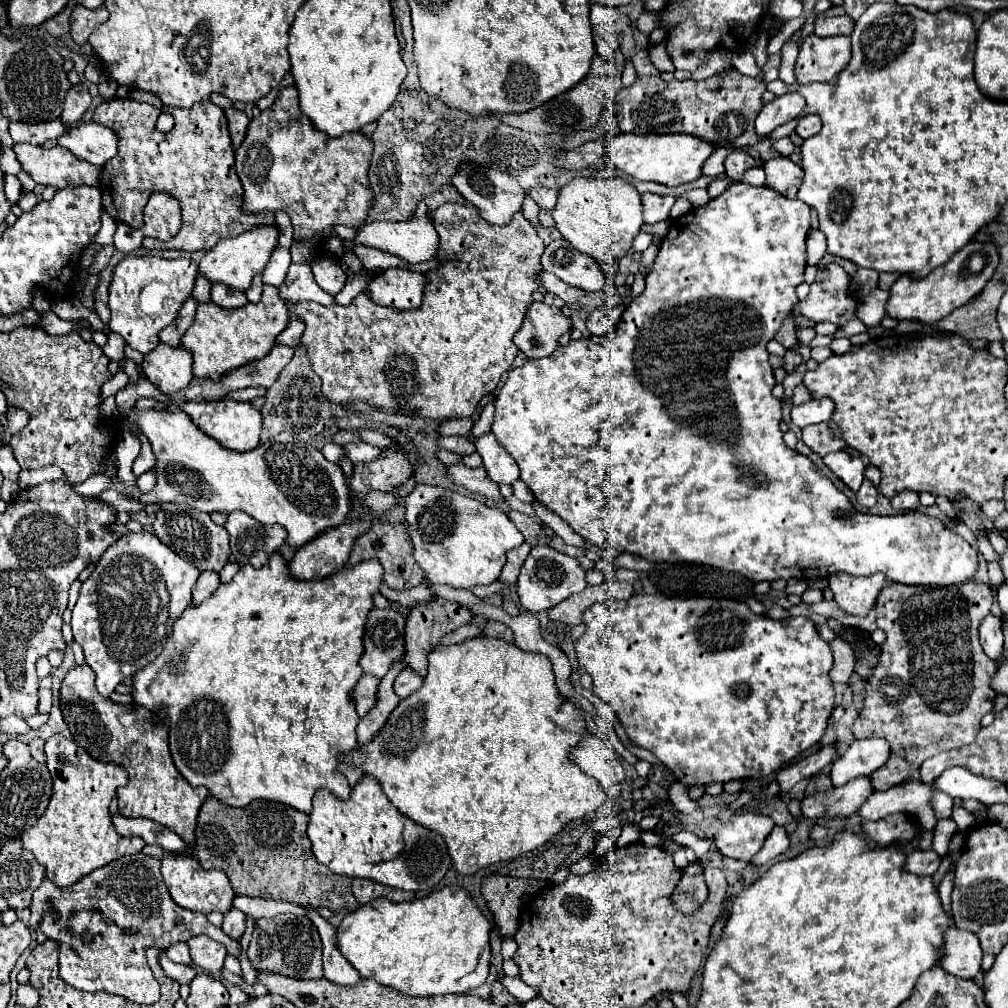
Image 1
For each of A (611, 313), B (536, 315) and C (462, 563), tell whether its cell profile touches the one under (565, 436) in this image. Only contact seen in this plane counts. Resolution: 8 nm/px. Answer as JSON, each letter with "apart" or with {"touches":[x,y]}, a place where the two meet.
{"A":{"touches":[614,328]},"B":{"touches":[543,356]},"C":"apart"}

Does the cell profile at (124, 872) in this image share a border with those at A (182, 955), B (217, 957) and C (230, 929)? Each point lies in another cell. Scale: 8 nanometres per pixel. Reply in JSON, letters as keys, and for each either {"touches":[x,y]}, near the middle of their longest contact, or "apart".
{"A":{"touches":[175,942]},"B":{"touches":[213,940]},"C":{"touches":[228,935]}}

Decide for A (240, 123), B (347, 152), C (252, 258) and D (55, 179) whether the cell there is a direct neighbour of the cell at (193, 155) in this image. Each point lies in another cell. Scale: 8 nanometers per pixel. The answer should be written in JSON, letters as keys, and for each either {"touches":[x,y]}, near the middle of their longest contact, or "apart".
{"A":{"touches":[228,130]},"B":{"touches":[242,190]},"C":{"touches":[239,234]},"D":{"touches":[99,177]}}

